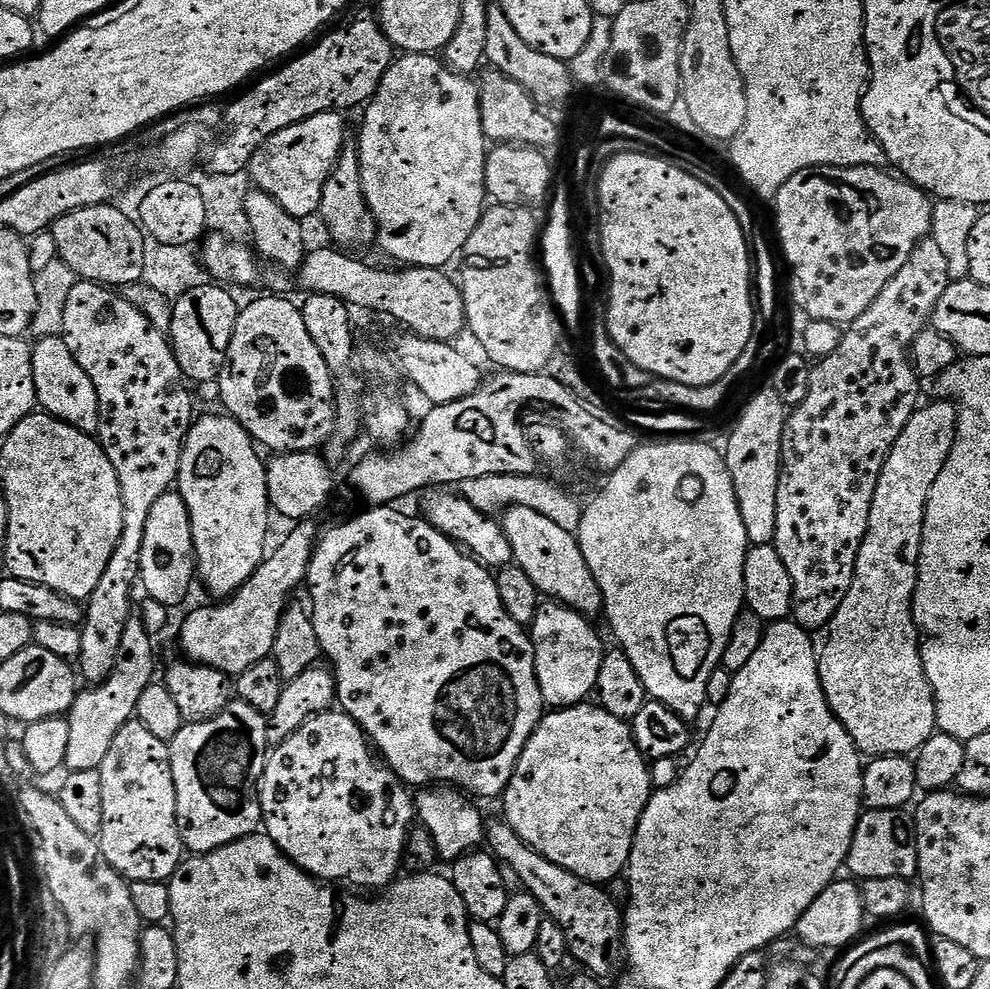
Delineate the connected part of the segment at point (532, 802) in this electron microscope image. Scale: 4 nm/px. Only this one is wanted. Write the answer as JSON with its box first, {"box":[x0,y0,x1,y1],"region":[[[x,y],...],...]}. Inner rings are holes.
{"box":[502,702,654,885],"region":[[[592,702],[549,711],[518,758],[502,797],[503,819],[531,848],[562,866],[562,870],[570,870],[570,874],[592,884],[607,885],[607,880],[627,869],[638,822],[654,791],[648,767],[649,761],[640,753],[629,721],[619,720]]]}

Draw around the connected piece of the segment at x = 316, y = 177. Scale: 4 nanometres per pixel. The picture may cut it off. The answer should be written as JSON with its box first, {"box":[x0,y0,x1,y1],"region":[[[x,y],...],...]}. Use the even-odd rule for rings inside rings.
{"box":[250,112,346,222],"region":[[[323,112],[278,130],[252,156],[250,173],[256,183],[253,185],[274,197],[297,220],[304,222],[307,216],[315,217],[320,211],[322,190],[346,147],[344,119],[339,112]]]}

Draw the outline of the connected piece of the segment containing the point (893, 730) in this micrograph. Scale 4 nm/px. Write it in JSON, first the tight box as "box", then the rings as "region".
{"box":[818,398,958,758],"region":[[[936,398],[933,401],[933,404],[926,405],[927,403],[925,403],[923,406],[917,407],[916,412],[910,418],[910,422],[906,422],[902,434],[898,434],[898,438],[886,458],[884,469],[878,478],[878,486],[874,490],[874,502],[870,506],[868,529],[864,535],[862,546],[857,552],[856,569],[854,570],[852,585],[845,596],[845,600],[838,606],[837,612],[834,614],[832,620],[829,621],[826,627],[828,641],[825,642],[824,648],[822,644],[818,652],[820,681],[822,682],[822,690],[826,694],[826,702],[830,706],[833,714],[840,719],[840,725],[848,731],[850,738],[856,743],[856,751],[868,758],[875,758],[877,756],[911,757],[913,754],[919,752],[920,747],[938,731],[936,726],[936,699],[932,696],[932,687],[926,678],[926,670],[922,666],[920,642],[916,630],[916,623],[912,617],[912,599],[914,598],[916,579],[918,578],[918,570],[920,569],[920,547],[922,546],[922,534],[924,533],[926,502],[928,501],[928,495],[934,486],[934,482],[938,482],[938,474],[942,474],[942,466],[946,466],[946,458],[956,441],[958,408],[951,400]]]}

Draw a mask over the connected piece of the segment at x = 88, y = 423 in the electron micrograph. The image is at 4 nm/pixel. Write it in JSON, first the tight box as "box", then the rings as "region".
{"box":[31,336,100,434],"region":[[[41,336],[31,345],[33,354],[34,386],[37,388],[37,405],[43,411],[49,412],[54,418],[74,426],[78,430],[89,434],[99,433],[100,430],[100,403],[98,390],[94,382],[90,382],[90,374],[78,366],[74,354],[70,354],[70,346],[60,336]]]}

